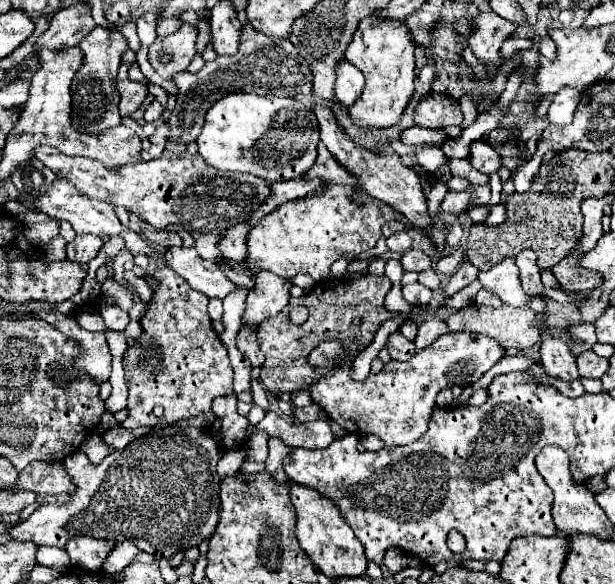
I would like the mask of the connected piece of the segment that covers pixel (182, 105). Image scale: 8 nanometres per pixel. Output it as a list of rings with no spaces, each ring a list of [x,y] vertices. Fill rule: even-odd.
[[[250,23],[242,27],[240,49],[236,55],[222,55],[214,61],[206,63],[198,73],[180,71],[174,75],[174,83],[178,87],[176,107],[168,119],[170,137],[168,141],[188,145],[196,141],[202,131],[206,111],[224,95],[234,91],[246,91],[256,95],[280,95],[280,97],[296,97],[312,93],[312,73],[308,73],[308,65],[298,61],[298,53],[294,45],[286,39],[268,37],[256,31]]]

